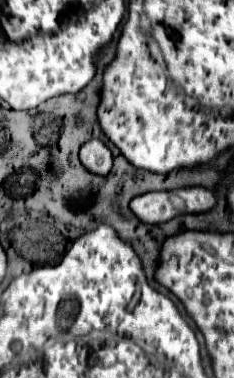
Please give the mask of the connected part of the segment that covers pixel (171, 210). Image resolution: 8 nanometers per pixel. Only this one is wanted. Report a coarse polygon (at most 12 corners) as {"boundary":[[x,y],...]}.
{"boundary":[[207,188],[152,191],[131,200],[145,224],[207,212],[217,196]]}

